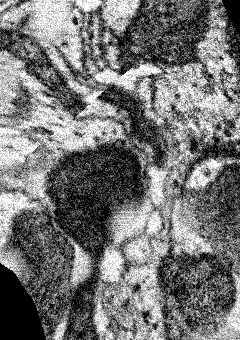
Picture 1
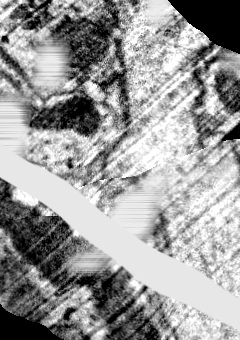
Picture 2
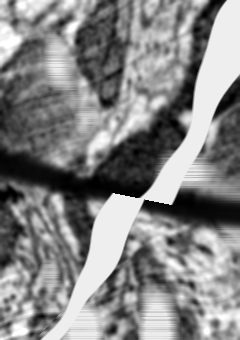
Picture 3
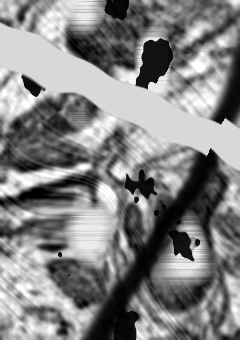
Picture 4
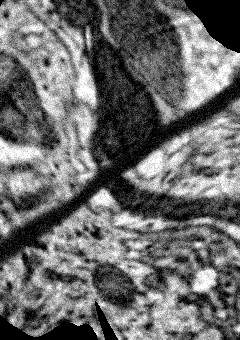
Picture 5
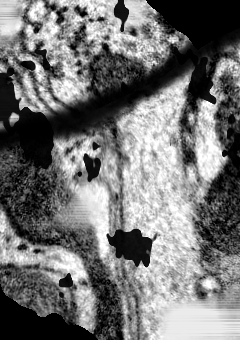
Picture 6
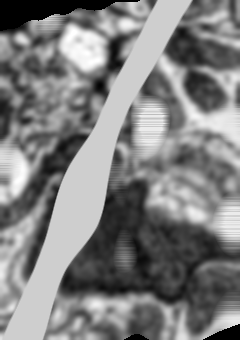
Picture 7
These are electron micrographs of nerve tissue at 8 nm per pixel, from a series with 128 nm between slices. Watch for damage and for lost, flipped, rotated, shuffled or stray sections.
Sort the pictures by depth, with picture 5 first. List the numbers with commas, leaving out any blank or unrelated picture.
5, 3, 1, 7, 4, 6, 2

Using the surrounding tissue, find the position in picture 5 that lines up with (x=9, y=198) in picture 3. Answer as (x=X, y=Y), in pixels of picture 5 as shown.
(x=111, y=244)

